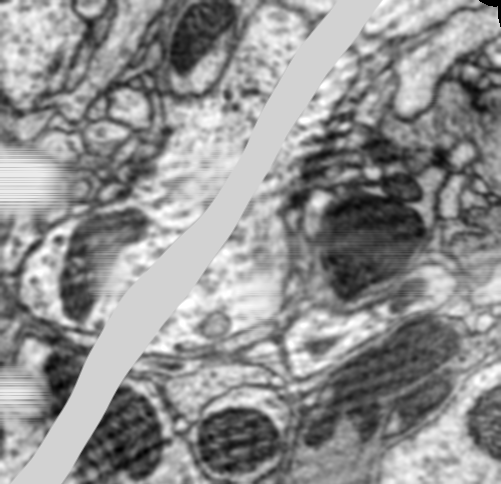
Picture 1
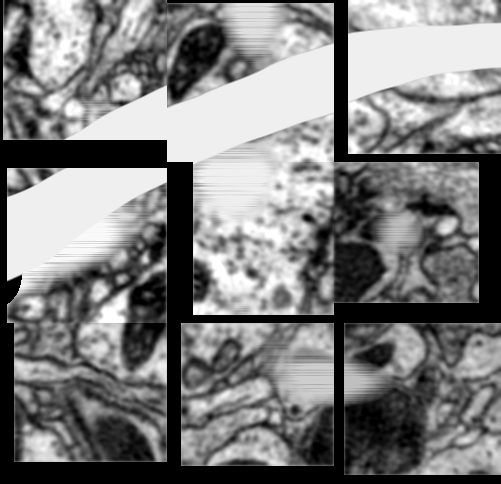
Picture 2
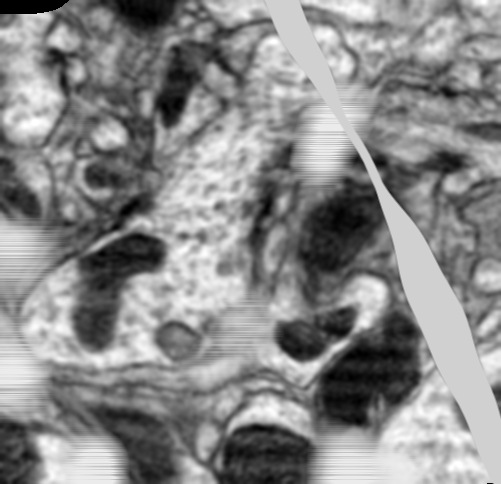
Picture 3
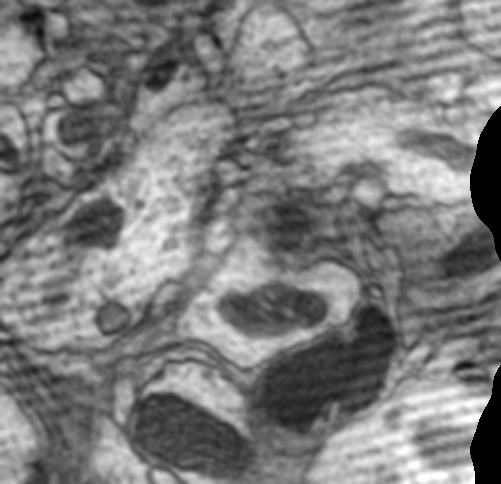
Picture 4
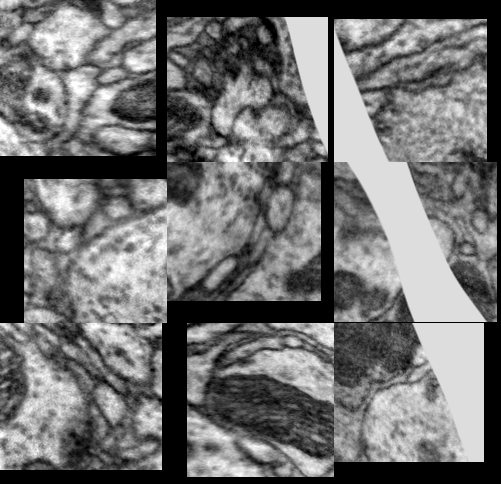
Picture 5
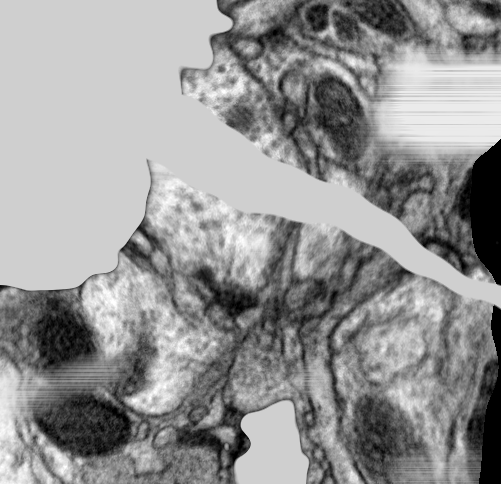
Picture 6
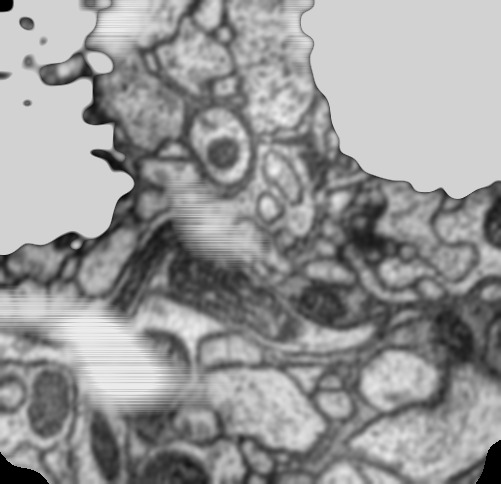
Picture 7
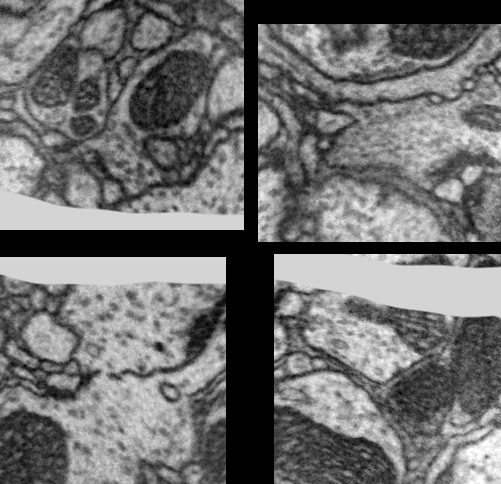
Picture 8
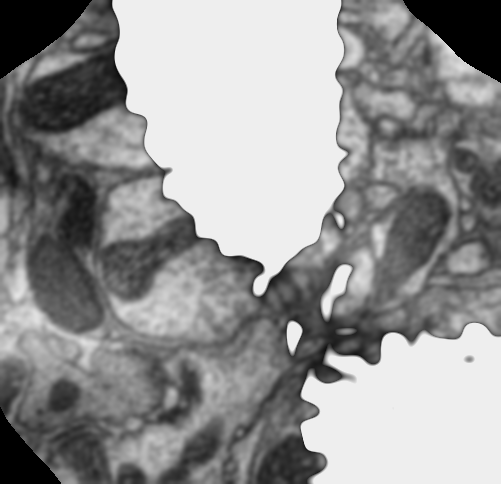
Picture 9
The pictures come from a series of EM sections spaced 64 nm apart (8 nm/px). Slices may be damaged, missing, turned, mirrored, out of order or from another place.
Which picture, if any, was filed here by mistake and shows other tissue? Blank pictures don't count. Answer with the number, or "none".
7

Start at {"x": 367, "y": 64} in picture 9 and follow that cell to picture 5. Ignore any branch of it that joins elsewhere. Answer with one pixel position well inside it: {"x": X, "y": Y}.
{"x": 71, "y": 238}

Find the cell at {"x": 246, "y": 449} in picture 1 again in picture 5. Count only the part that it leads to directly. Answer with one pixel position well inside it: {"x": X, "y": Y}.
{"x": 293, "y": 398}

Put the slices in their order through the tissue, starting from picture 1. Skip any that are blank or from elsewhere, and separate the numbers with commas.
1, 2, 3, 4, 5, 6, 8, 9

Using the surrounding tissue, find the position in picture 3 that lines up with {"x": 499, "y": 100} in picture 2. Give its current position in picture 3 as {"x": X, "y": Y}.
{"x": 439, "y": 27}

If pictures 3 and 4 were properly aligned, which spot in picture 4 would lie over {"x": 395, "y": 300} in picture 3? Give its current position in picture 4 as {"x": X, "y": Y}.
{"x": 372, "y": 296}

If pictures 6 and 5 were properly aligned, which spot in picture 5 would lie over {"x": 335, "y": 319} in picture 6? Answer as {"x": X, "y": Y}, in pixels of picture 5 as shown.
{"x": 292, "y": 87}

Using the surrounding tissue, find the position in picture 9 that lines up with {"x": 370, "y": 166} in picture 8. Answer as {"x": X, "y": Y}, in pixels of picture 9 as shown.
{"x": 234, "y": 336}

